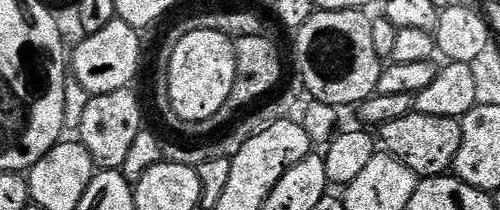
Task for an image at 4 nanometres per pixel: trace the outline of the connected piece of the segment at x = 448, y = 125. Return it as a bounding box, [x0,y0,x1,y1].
[378,110,462,178]

